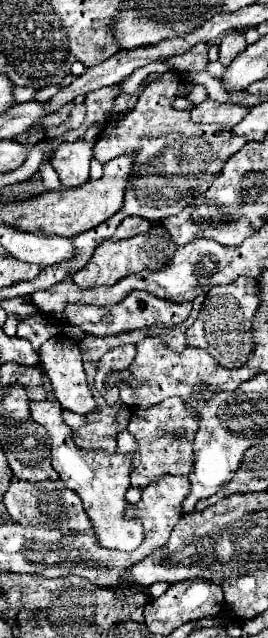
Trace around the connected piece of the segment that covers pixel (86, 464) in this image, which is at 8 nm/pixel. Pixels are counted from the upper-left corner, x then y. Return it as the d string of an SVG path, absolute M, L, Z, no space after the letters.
M52 400L30 402L32 420L42 424L50 436L52 448L52 466L66 482L66 488L76 492L84 504L84 510L92 524L96 526L96 540L104 548L116 550L136 550L142 542L142 526L134 518L124 518L124 510L128 506L124 494L130 488L130 464L132 454L104 454L104 452L86 452L74 446L72 442L72 428L68 428L62 420L62 406Z

